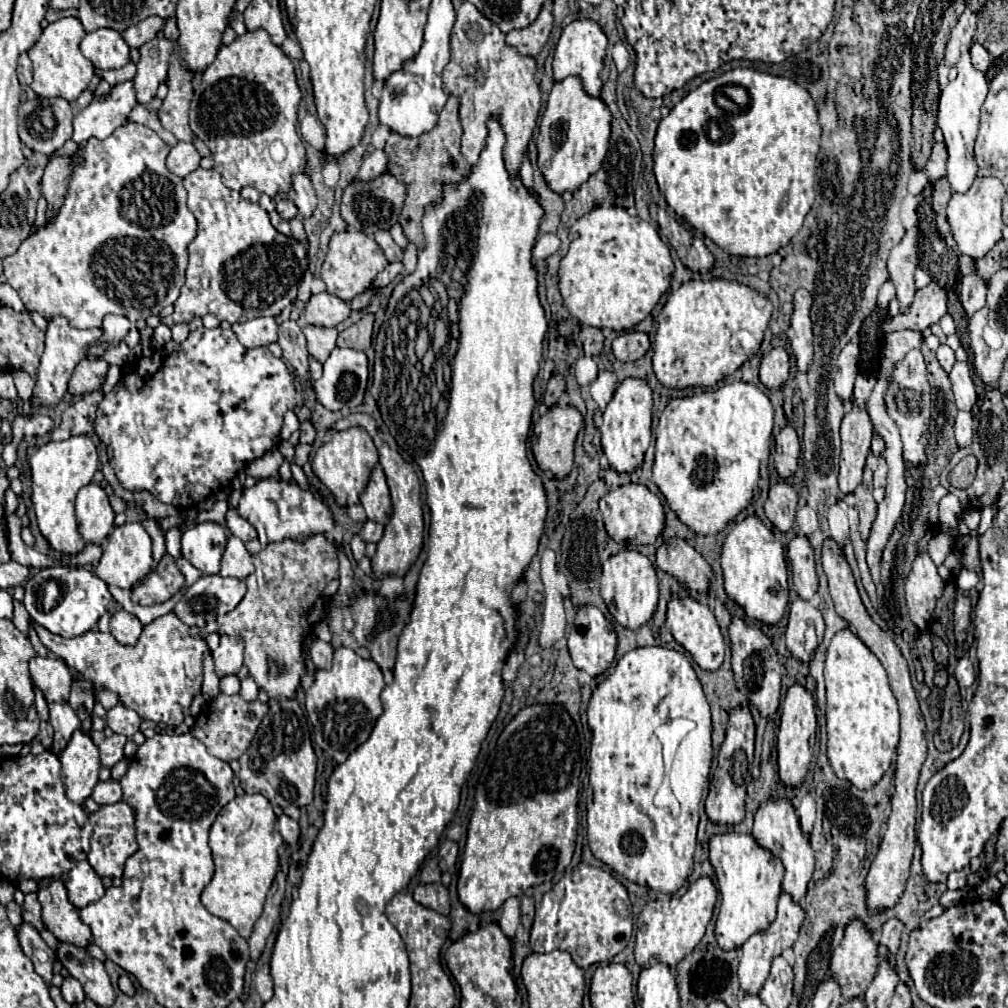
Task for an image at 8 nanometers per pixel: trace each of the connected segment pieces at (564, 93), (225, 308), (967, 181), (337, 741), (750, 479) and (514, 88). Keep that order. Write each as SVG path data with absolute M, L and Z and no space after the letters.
M569 77L553 85L537 137L537 165L551 191L559 195L565 191L573 193L595 171L599 171L609 149L609 129L611 113L607 105L601 99L585 95L577 77Z
M197 169L183 179L183 185L189 193L187 207L193 211L199 231L197 237L189 243L189 267L187 281L181 287L179 299L173 303L173 315L161 319L161 323L173 327L175 323L189 323L193 317L203 317L207 313L217 315L221 321L239 323L255 317L277 317L297 295L297 289L303 281L307 269L307 249L297 239L281 235L269 221L265 209L259 203L251 203L223 185L217 171Z
M965 51L957 63L957 79L951 81L939 97L939 113L937 113L937 127L943 131L945 147L947 147L947 181L951 193L965 193L969 191L971 183L975 181L977 165L973 163L973 143L979 133L979 107L987 95L987 81L985 75L973 69L969 61L969 53Z
M347 647L335 649L331 669L315 671L313 685L305 689L305 707L313 725L315 743L329 759L343 763L357 747L369 739L379 715L383 713L379 701L383 687L385 681L377 663L371 659L361 659L353 649Z
M733 381L717 389L707 389L687 397L671 399L659 417L655 431L655 463L653 483L659 487L669 507L677 517L697 535L715 535L735 519L753 497L761 491L761 481L767 477L767 463L771 451L773 405L769 397L751 383Z
M471 3L459 5L457 21L451 33L451 61L443 71L443 83L447 95L461 95L461 153L471 167L477 165L479 155L485 149L485 139L489 135L487 119L493 117L499 121L507 137L503 149L505 167L513 177L519 177L519 167L537 125L541 107L541 91L535 83L535 71L535 59L523 57L513 47L509 47L499 27L495 23L489 23L489 19L485 19L477 7Z

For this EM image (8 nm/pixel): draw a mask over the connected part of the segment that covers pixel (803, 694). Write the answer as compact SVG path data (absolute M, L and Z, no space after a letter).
M793 683L787 689L783 709L781 709L781 723L777 733L777 765L779 765L779 777L785 785L797 787L803 783L803 777L807 775L813 749L815 749L815 733L817 733L817 719L815 719L815 699L809 693L805 685Z

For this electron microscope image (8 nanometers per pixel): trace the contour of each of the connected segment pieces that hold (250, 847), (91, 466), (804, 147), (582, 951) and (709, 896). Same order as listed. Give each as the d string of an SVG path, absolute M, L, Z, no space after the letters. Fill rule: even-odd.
M243 795L243 797L235 797L231 803L227 803L219 811L219 815L211 827L211 833L209 833L209 847L213 851L213 859L215 859L215 875L213 875L211 883L205 887L201 901L209 913L229 921L243 939L249 939L253 925L263 911L263 903L265 903L269 887L275 879L275 873L279 871L277 851L279 851L283 839L273 829L275 819L277 817L273 813L273 805L263 795Z
M75 435L65 441L49 441L37 449L37 453L29 459L31 479L33 479L33 509L37 517L39 531L45 535L49 545L61 553L77 553L85 547L77 531L75 521L75 497L77 491L93 481L97 471L97 447L87 435Z
M737 67L701 83L661 119L655 135L653 171L669 207L723 251L741 257L765 257L797 235L813 205L819 143L817 107L805 87L787 77ZM721 125L731 127L731 133L723 133Z
M579 863L551 891L543 895L541 907L535 911L535 921L531 929L531 949L535 953L547 953L553 949L569 951L573 961L581 969L587 969L593 963L609 961L617 953L621 953L627 947L631 933L633 933L633 913L631 913L631 901L625 885L619 883L609 871L601 867Z
M699 877L695 883L691 883L675 909L670 908L668 901L649 901L637 919L635 961L641 967L649 967L657 961L675 967L703 939L707 923L711 921L713 915L715 901L717 901L717 889L709 877Z

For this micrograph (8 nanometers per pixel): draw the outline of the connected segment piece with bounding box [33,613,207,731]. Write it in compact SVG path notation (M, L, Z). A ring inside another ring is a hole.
M165 613L151 625L143 627L139 643L129 647L117 643L111 633L87 631L85 635L65 639L53 635L39 623L33 623L41 643L61 657L71 669L81 673L85 679L93 681L97 689L109 689L119 695L121 703L133 709L139 717L151 719L155 723L165 723L167 729L177 729L191 705L193 697L201 691L203 681L203 653L207 643L203 639L193 639L189 627L177 619L173 613Z

